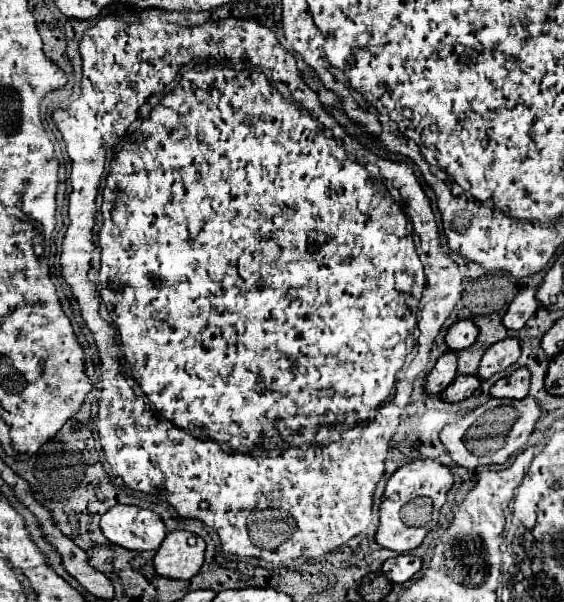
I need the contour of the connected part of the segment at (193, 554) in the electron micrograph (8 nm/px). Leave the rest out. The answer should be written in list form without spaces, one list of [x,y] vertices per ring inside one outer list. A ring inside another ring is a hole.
[[[183,530],[169,532],[165,536],[163,544],[159,546],[155,558],[153,558],[155,572],[159,576],[171,578],[171,580],[189,580],[201,570],[201,566],[203,566],[203,552],[205,552],[205,542],[201,538],[193,538],[191,532],[183,532]]]

